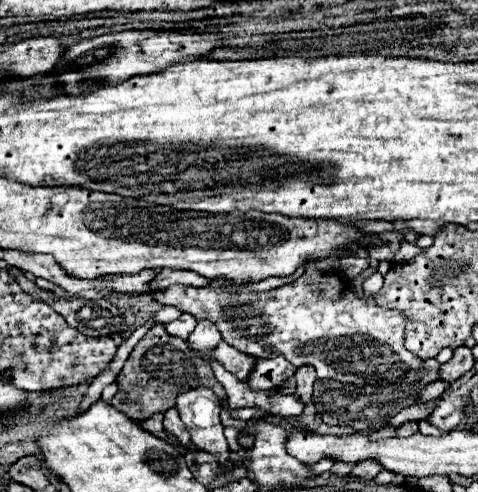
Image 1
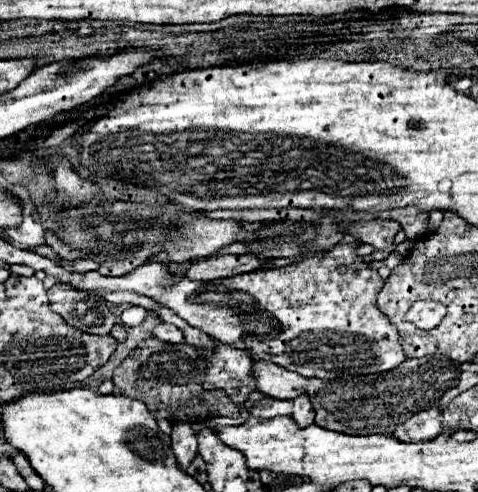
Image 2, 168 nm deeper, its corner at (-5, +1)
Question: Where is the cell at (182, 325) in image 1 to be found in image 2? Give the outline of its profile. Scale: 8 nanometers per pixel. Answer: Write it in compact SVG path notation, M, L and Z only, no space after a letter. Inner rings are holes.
M159 323L153 329L153 335L165 343L181 343L183 341L183 333L179 327L171 325L171 323Z

